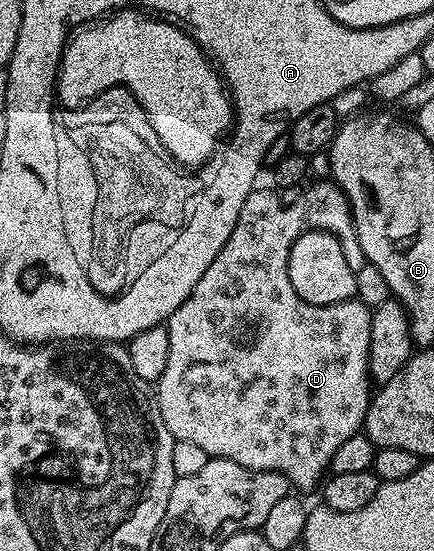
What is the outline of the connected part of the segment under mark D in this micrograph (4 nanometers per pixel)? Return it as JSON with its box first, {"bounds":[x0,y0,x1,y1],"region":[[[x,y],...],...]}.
{"bounds":[157,183,373,490],"region":[[[328,183],[328,185],[319,185],[316,189],[310,189],[310,187],[304,188],[302,195],[298,198],[297,202],[289,206],[282,205],[278,192],[272,191],[272,193],[270,193],[267,189],[259,188],[260,187],[252,188],[249,199],[245,199],[245,207],[241,207],[241,215],[237,215],[237,227],[233,227],[233,235],[229,235],[229,243],[225,243],[225,247],[221,247],[217,259],[213,259],[213,263],[209,263],[209,271],[205,271],[205,275],[201,275],[201,279],[197,283],[197,287],[193,287],[189,299],[185,299],[185,303],[181,303],[181,307],[177,307],[177,311],[173,311],[173,315],[165,323],[167,326],[167,334],[169,335],[169,363],[165,363],[165,371],[161,375],[159,382],[157,382],[157,400],[159,403],[159,410],[161,411],[161,419],[165,419],[165,427],[169,427],[169,431],[173,434],[176,441],[193,443],[197,447],[202,447],[202,449],[207,452],[208,458],[220,457],[221,459],[233,459],[233,463],[241,463],[241,467],[249,467],[253,471],[277,471],[281,475],[285,475],[287,480],[291,482],[296,490],[311,489],[315,484],[316,488],[316,486],[324,480],[328,470],[330,470],[333,451],[337,451],[337,447],[341,447],[341,443],[345,443],[345,439],[349,439],[355,433],[358,433],[363,429],[363,421],[367,417],[367,407],[373,396],[373,382],[371,380],[371,374],[367,371],[367,368],[369,367],[369,323],[371,322],[371,309],[358,299],[333,303],[332,305],[310,305],[309,303],[305,303],[305,299],[301,299],[297,295],[297,291],[293,291],[293,283],[289,283],[289,275],[287,274],[289,251],[292,250],[292,245],[296,239],[307,228],[307,223],[317,223],[320,222],[317,220],[325,219],[329,221],[329,223],[327,223],[328,232],[334,234],[344,248],[358,248],[355,221],[352,219],[352,211],[349,207],[346,195],[339,190],[339,186],[334,183]]]}

